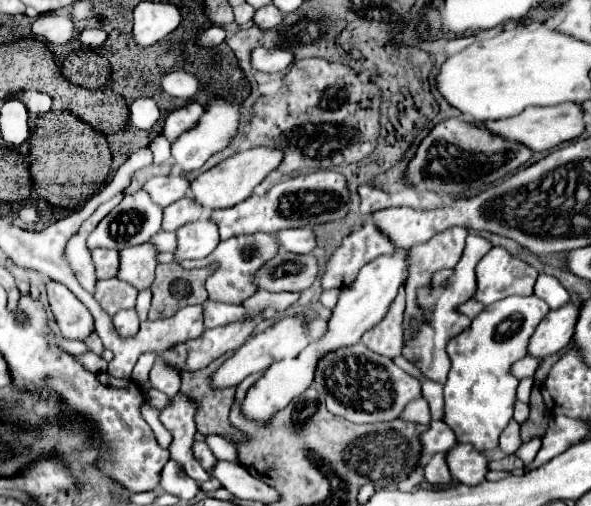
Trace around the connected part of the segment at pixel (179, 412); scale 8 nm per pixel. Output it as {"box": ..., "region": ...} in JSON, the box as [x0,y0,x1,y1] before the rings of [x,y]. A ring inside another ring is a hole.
{"box":[161,392,205,482],"region":[[[179,392],[177,396],[171,398],[171,406],[161,412],[161,422],[173,434],[173,442],[169,446],[171,458],[181,464],[183,472],[189,478],[203,482],[205,470],[193,458],[193,452],[191,452],[193,436],[197,432],[193,424],[193,416],[195,416],[195,404],[191,404],[191,400]]]}

